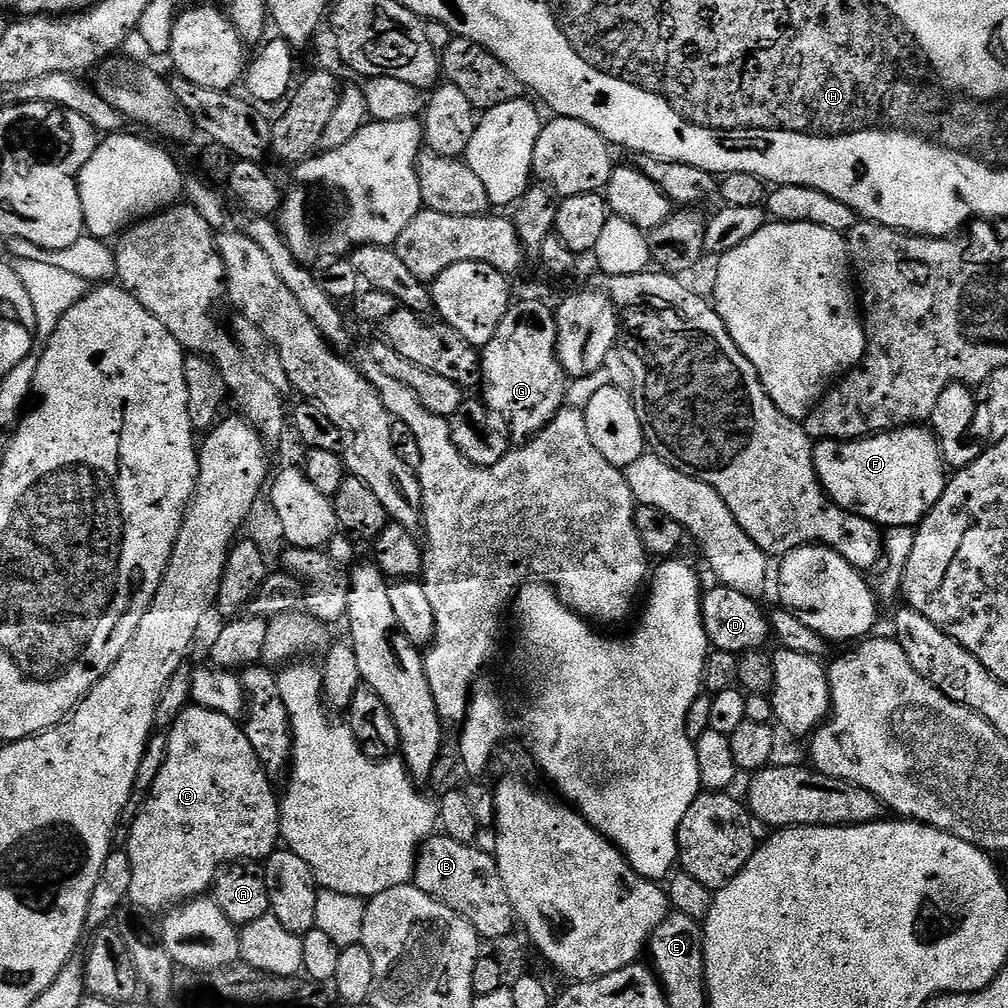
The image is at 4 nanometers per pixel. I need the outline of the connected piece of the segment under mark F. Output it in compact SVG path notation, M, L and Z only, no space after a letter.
M905 426L891 432L877 432L863 440L821 440L812 449L816 479L824 487L824 493L842 510L858 514L878 526L906 528L919 525L929 510L942 498L946 483L946 465L940 454L936 437L927 427Z

